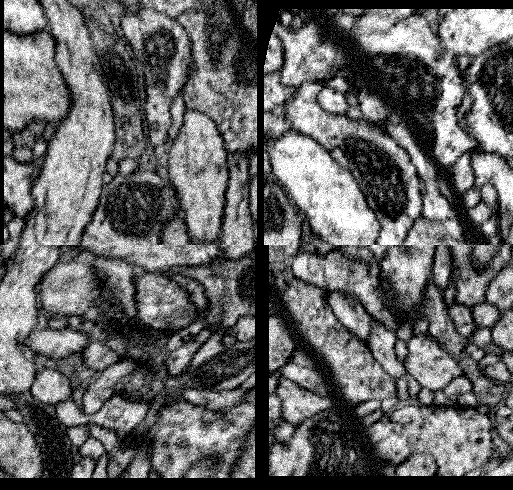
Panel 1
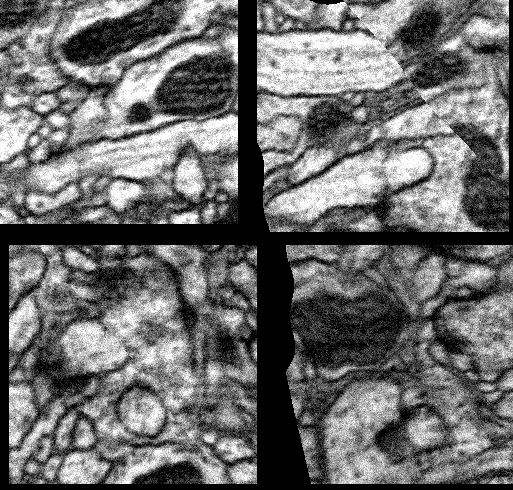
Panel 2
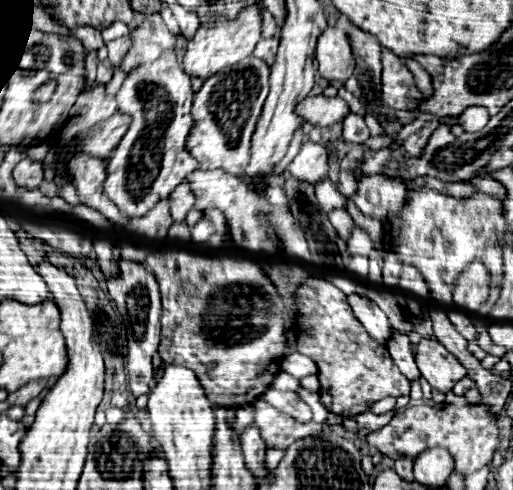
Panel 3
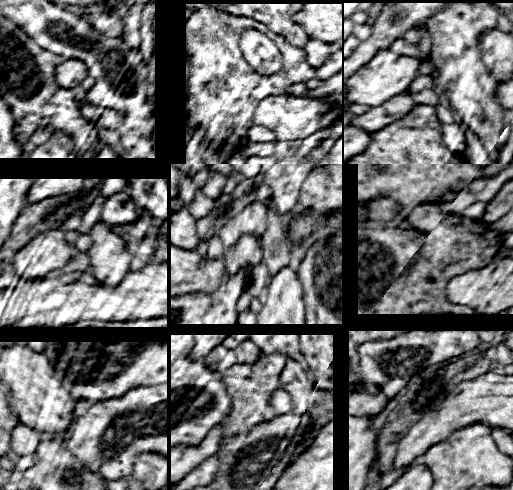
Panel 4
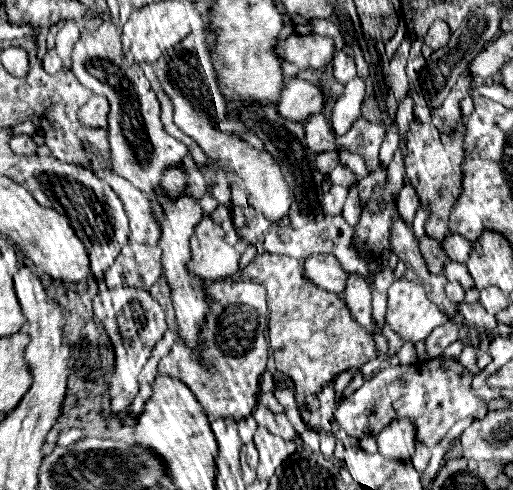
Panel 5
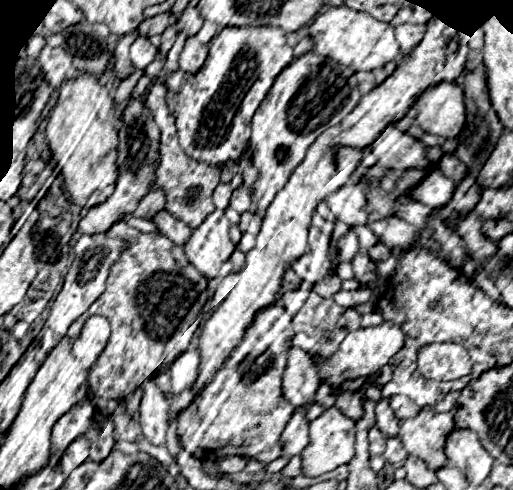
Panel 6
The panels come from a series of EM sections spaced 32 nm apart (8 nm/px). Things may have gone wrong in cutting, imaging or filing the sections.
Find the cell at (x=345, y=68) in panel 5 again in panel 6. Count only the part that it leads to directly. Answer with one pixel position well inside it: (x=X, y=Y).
(x=435, y=189)

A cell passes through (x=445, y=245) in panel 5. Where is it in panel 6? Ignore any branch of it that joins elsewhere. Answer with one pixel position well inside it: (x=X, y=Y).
(x=404, y=408)

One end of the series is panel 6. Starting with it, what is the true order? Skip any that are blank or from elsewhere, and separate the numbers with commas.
6, 2, 4, 3, 1, 5

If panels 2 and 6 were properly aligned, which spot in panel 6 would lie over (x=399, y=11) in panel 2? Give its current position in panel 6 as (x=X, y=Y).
(x=23, y=249)

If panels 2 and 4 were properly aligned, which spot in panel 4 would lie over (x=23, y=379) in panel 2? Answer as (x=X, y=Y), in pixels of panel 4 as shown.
(x=358, y=105)

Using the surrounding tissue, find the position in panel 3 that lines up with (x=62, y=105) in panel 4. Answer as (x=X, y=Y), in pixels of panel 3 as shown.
(x=445, y=105)

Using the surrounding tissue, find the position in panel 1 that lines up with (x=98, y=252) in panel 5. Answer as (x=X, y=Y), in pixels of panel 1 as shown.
(x=387, y=223)

